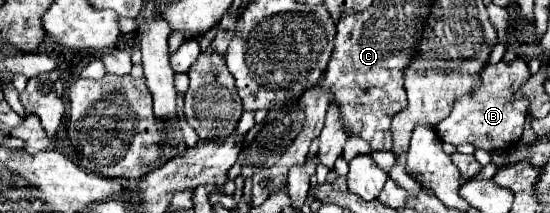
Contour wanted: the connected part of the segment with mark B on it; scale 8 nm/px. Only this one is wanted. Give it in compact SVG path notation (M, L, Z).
M516 58L512 64L498 62L494 66L486 66L484 72L480 74L480 82L464 96L460 96L450 112L448 118L444 118L438 126L436 132L438 136L448 142L448 144L472 144L476 148L484 150L512 150L524 130L526 122L526 110L528 110L528 100L512 100L514 92L520 90L520 86L530 78L528 64L522 58Z

